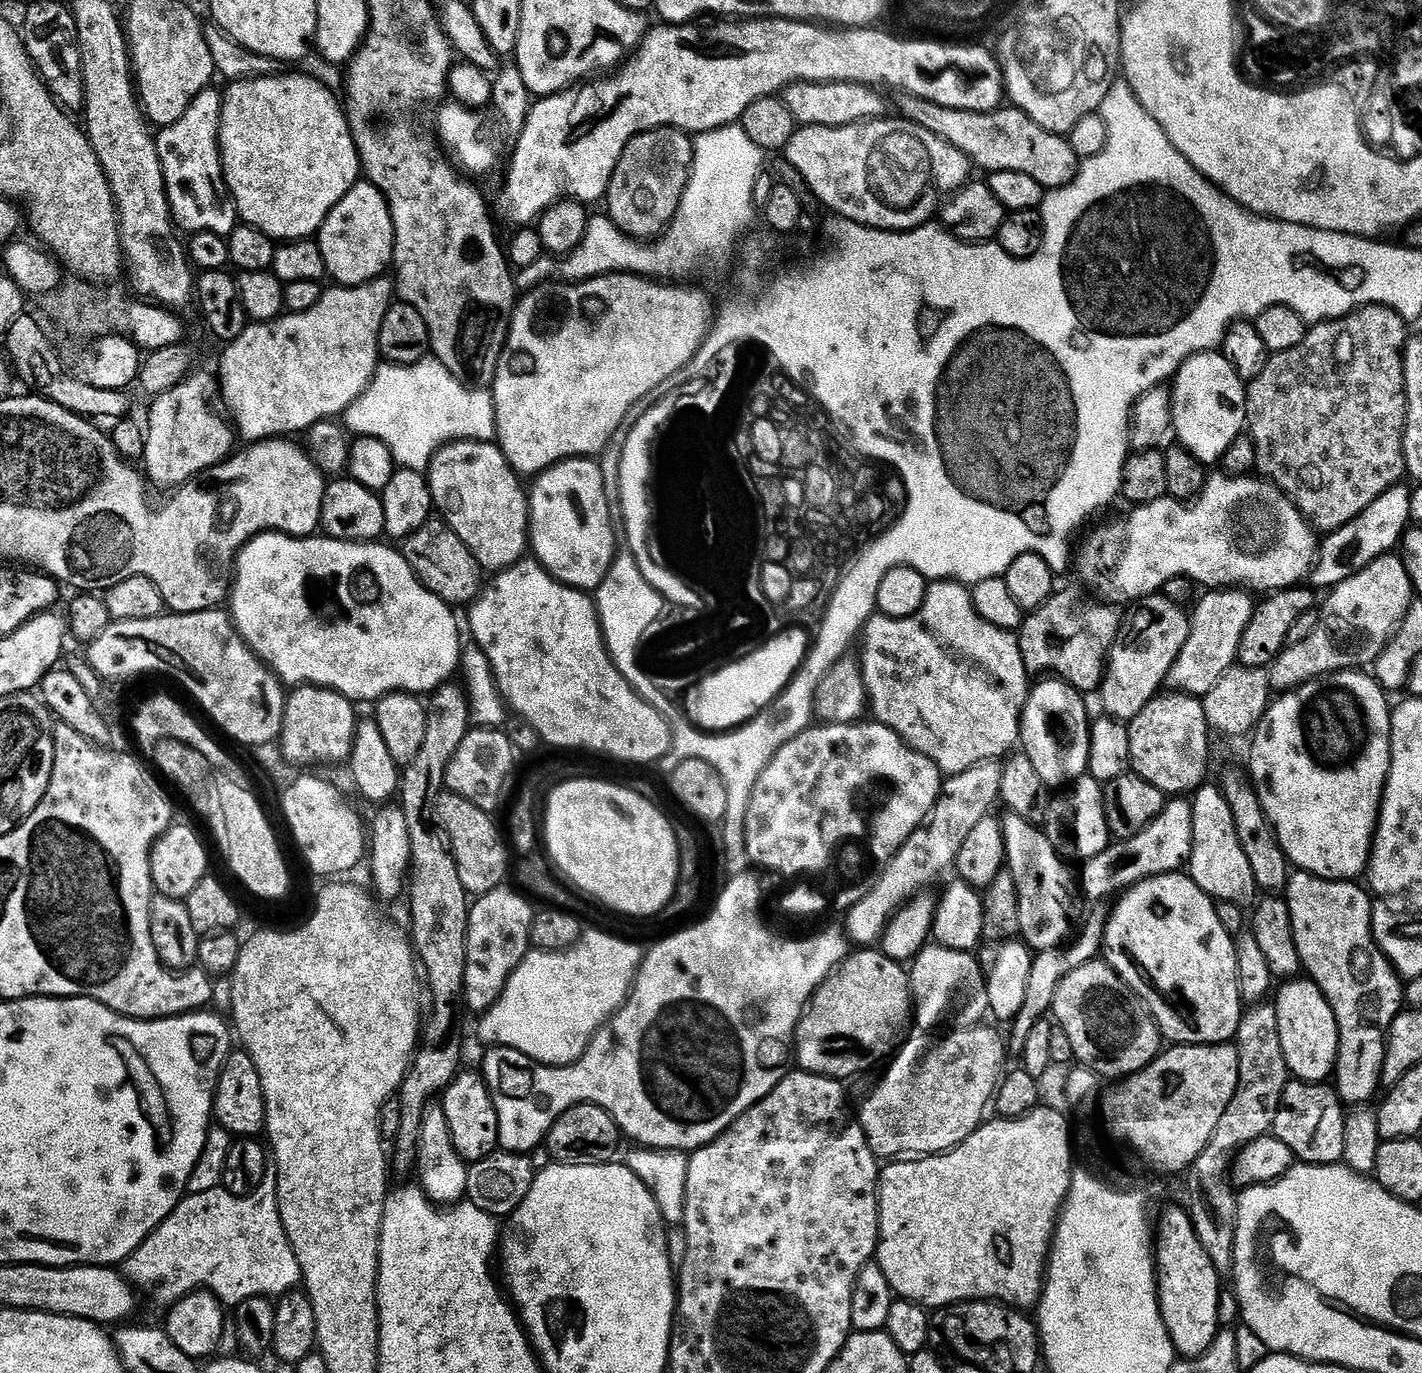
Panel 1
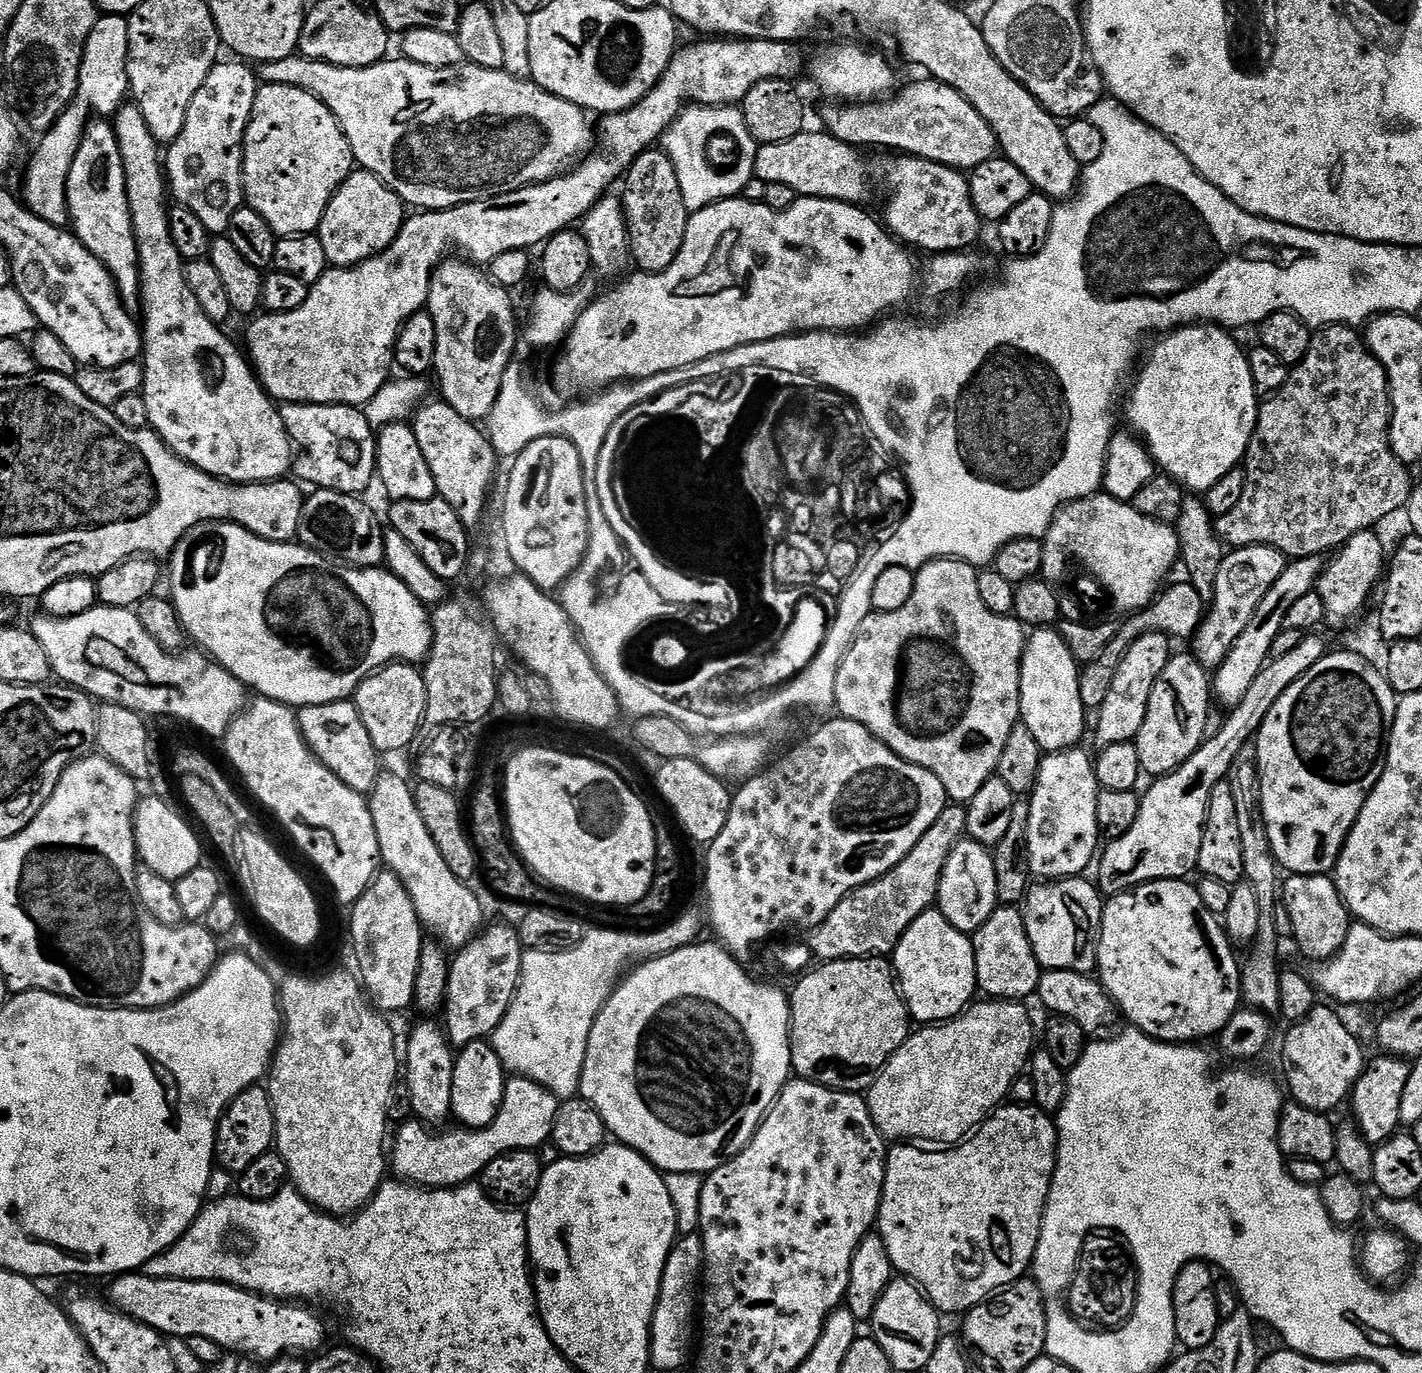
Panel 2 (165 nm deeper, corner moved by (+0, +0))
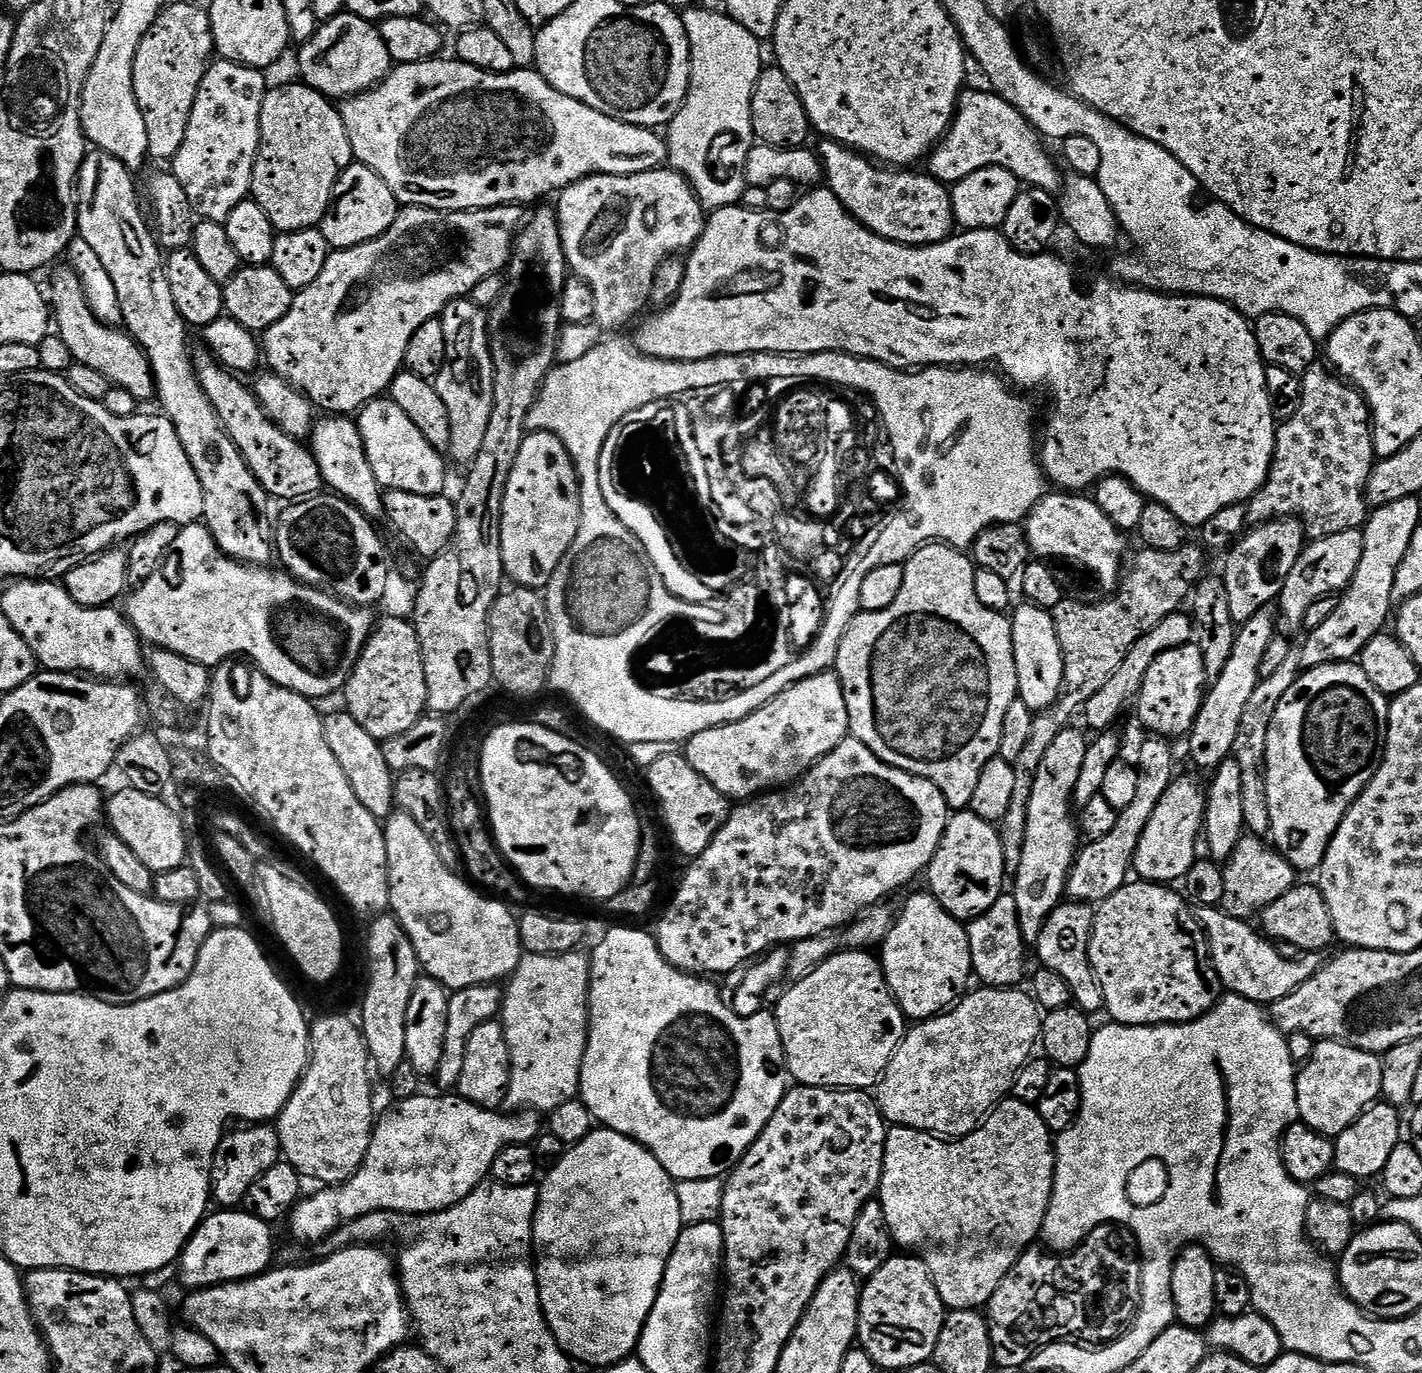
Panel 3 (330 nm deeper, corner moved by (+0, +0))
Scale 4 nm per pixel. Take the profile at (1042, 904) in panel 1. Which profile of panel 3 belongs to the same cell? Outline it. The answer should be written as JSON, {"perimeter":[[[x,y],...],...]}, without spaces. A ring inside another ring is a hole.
{"perimeter":[[[1062,902],[1044,921],[1038,942],[1034,945],[1034,952],[1040,955],[1039,963],[1054,970],[1054,974],[1058,974],[1067,982],[1075,1007],[1085,1014],[1093,1014],[1092,1012],[1104,1008],[1102,986],[1092,972],[1092,963],[1088,957],[1093,919],[1093,909],[1087,903]]]}

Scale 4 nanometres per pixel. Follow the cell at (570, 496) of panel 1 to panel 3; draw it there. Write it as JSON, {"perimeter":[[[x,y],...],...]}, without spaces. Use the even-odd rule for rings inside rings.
{"perimeter":[[[532,432],[525,435],[510,474],[510,482],[504,495],[504,512],[500,516],[500,541],[502,542],[502,562],[509,581],[519,587],[533,590],[547,589],[550,578],[562,562],[566,550],[572,548],[574,534],[580,525],[580,482],[576,478],[576,468],[572,465],[564,443],[550,432]]]}

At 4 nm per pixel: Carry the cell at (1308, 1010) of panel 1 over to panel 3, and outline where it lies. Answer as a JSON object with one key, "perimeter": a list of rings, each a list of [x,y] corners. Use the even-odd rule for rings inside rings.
{"perimeter":[[[1322,1040],[1315,1045],[1312,1057],[1305,1062],[1296,1073],[1296,1110],[1299,1119],[1310,1125],[1323,1136],[1335,1138],[1354,1123],[1359,1116],[1382,1096],[1381,1057],[1371,1052],[1363,1052],[1361,1048],[1353,1048],[1342,1040]]]}

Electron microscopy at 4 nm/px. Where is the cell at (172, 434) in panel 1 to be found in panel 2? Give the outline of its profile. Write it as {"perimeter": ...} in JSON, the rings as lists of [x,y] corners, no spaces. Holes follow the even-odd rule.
{"perimeter":[[[125,103],[116,111],[114,127],[116,130],[116,137],[118,138],[118,150],[122,154],[122,166],[124,167],[124,173],[126,174],[126,194],[128,195],[128,201],[130,202],[134,238],[136,239],[138,258],[140,259],[139,299],[142,301],[142,308],[144,304],[144,320],[142,318],[144,386],[142,395],[146,398],[146,411],[150,413],[150,418],[148,419],[149,425],[152,431],[160,437],[161,442],[166,445],[170,451],[176,456],[180,456],[187,464],[192,464],[198,470],[202,470],[208,476],[215,476],[225,482],[234,484],[269,484],[271,480],[285,479],[294,468],[294,445],[292,439],[288,437],[288,431],[280,417],[280,409],[277,401],[273,400],[272,397],[264,391],[251,363],[244,362],[244,364],[232,364],[232,360],[239,358],[239,350],[232,348],[231,342],[228,341],[227,334],[224,333],[225,329],[221,327],[221,325],[210,322],[210,318],[206,318],[206,314],[202,314],[202,306],[198,306],[198,298],[194,298],[190,286],[186,286],[186,274],[184,273],[186,261],[178,254],[178,246],[174,246],[174,238],[170,238],[170,222],[168,221],[168,213],[170,211],[170,189],[166,183],[165,169],[162,167],[161,145],[157,144],[154,136],[150,134],[150,128],[146,126],[146,118],[142,118],[142,110],[138,110],[135,103]]]}

